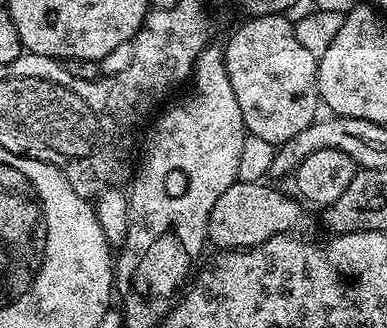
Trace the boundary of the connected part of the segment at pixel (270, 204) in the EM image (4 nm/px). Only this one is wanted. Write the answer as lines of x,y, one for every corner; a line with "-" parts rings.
237,182
214,201
214,209
210,209
208,222
207,242
212,243
216,249
238,251
262,245
270,237
295,232
300,223
300,207
291,194
283,195
272,187
267,187
267,182
241,183

